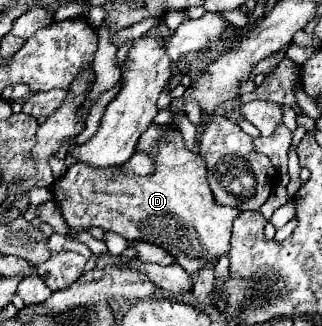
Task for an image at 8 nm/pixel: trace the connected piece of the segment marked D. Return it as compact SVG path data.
M151 124L141 134L137 150L149 152L155 160L153 176L129 176L121 174L119 166L113 168L89 168L85 164L73 164L65 176L55 180L51 192L57 206L73 230L87 230L91 226L115 232L125 240L145 240L165 248L179 266L195 274L209 264L215 264L219 256L229 252L231 222L241 214L239 208L219 206L207 184L207 168L199 154L185 148L179 130Z

